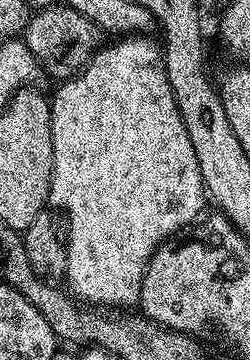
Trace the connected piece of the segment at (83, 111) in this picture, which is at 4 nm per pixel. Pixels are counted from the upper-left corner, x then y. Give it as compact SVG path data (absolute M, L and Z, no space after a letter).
M128 35L117 40L120 41L117 45L105 44L99 51L93 53L92 60L84 66L79 75L65 80L61 84L64 86L57 91L56 98L53 96L50 101L52 106L52 142L54 143L50 201L53 206L56 204L64 212L64 217L68 220L66 282L68 281L69 286L67 285L67 288L73 298L79 299L89 306L111 307L116 311L131 310L139 302L144 272L148 269L157 249L171 238L168 236L178 232L179 229L186 228L188 224L191 226L205 212L206 190L200 174L198 155L194 155L194 143L190 143L190 139L186 135L184 120L178 111L174 91L170 87L168 68L164 65L165 56L161 46L148 40L152 39L144 35Z

